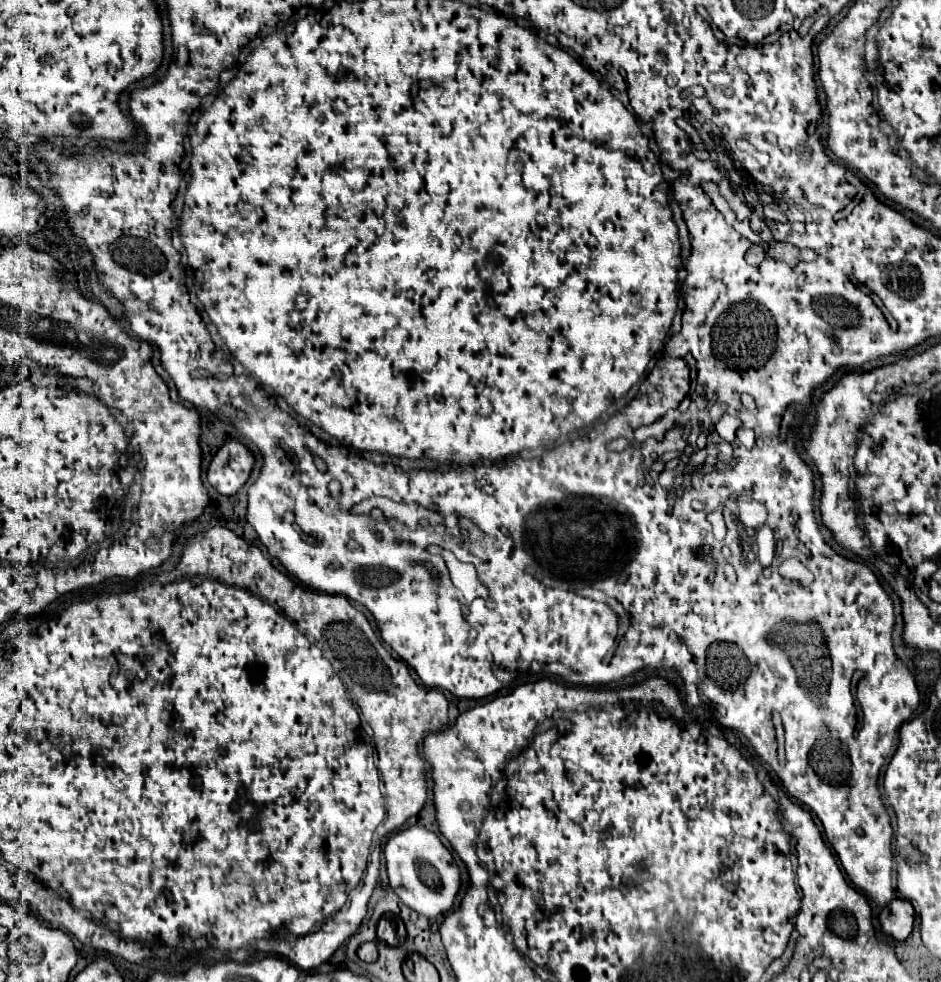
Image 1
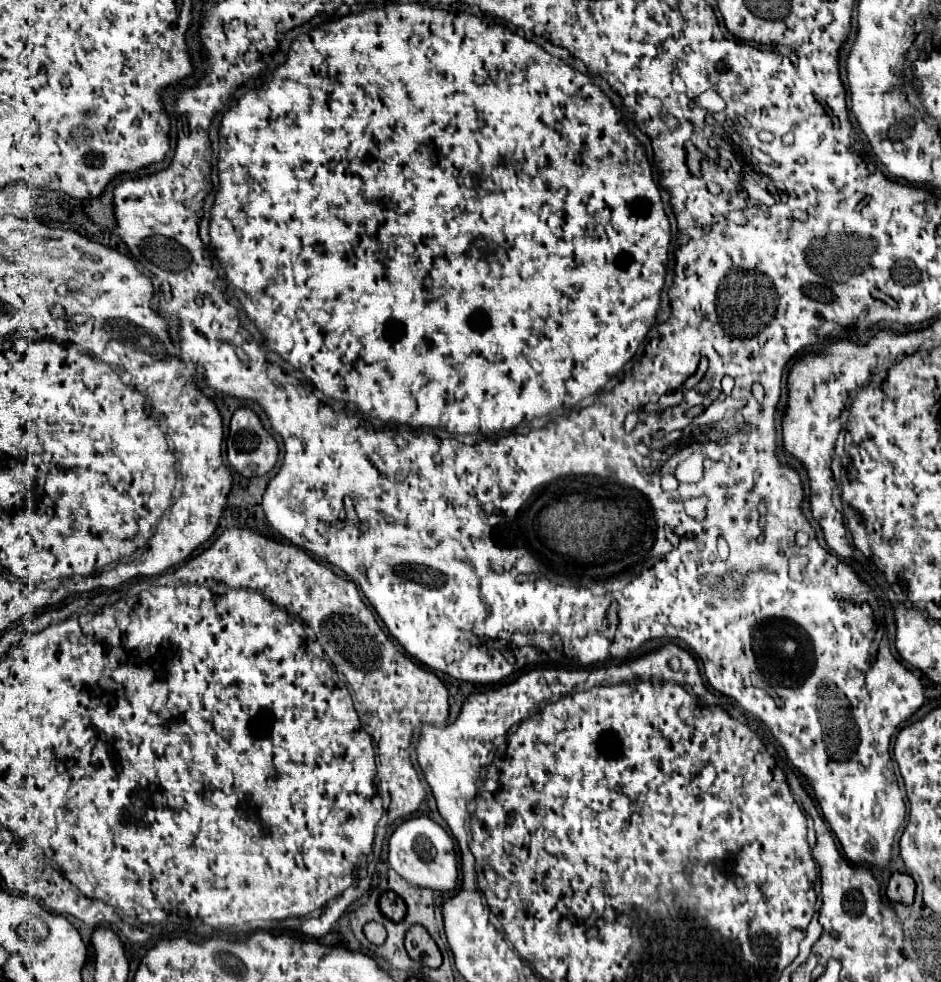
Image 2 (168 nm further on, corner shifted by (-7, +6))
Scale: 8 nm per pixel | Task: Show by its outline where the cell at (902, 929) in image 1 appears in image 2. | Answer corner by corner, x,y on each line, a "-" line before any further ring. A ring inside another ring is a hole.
893,872
887,886
887,898
897,904
911,904
915,894
915,880
907,872

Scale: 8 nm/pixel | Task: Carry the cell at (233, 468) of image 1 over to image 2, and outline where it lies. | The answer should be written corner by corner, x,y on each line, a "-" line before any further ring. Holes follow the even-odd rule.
241,406
233,412
233,418
231,418
231,428
229,428
229,438
227,438
227,458
229,458
229,466
251,478
251,476
263,476
267,474
275,462
277,462
277,456
279,456
279,446
275,442
275,438
271,436
271,432
263,426
263,422
259,420
259,416
247,408
247,406

